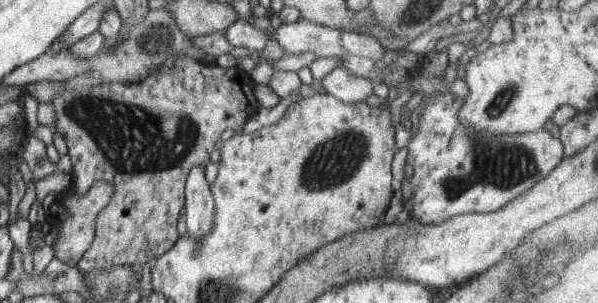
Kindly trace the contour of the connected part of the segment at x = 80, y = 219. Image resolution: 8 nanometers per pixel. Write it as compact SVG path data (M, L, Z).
M98 180L93 186L83 194L77 194L73 190L63 193L61 204L65 209L66 219L62 223L49 224L58 228L58 238L53 245L54 258L58 259L68 266L76 267L80 262L82 255L86 254L88 248L92 246L94 240L94 224L96 216L110 203L115 187L108 180Z

